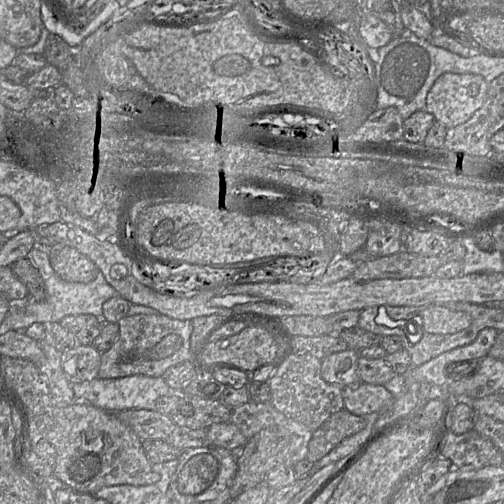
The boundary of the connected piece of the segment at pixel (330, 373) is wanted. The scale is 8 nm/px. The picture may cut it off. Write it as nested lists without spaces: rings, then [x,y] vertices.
[[[348,348],[324,357],[321,360],[322,378],[340,387],[359,384],[361,382],[357,373],[359,356],[359,351]]]

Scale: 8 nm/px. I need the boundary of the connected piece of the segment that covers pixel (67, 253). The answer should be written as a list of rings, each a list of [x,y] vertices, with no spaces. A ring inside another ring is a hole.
[[[54,244],[49,251],[49,259],[54,271],[68,282],[89,283],[99,273],[91,260],[64,244]]]

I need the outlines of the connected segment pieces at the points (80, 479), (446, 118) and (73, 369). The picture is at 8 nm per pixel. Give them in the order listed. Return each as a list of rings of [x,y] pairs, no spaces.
[[[73,403],[51,410],[54,426],[47,434],[57,452],[53,475],[79,492],[97,492],[103,487],[149,485],[160,480],[142,446],[140,437],[115,414],[90,403]]]
[[[444,73],[426,98],[425,110],[448,129],[468,121],[485,102],[489,83],[478,74]]]
[[[79,345],[62,354],[61,365],[72,384],[98,378],[102,353],[93,345]]]

